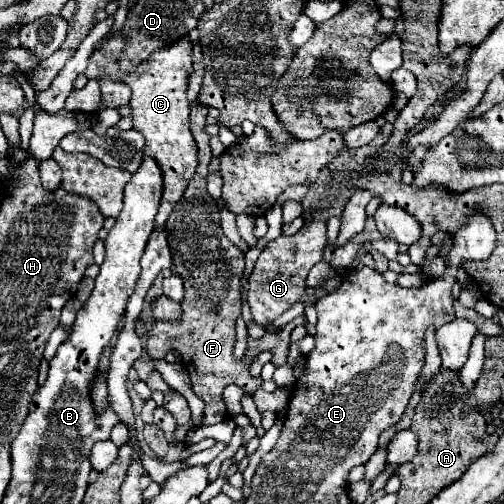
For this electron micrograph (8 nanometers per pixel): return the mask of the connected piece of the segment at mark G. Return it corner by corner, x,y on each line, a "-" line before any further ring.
310,221
296,235
292,237
280,235
278,239
270,241
264,247
250,275
250,291
248,291
252,319
258,325
270,327
272,321
276,321
284,311
288,311
300,299
300,295
304,293
306,275
316,263
322,261
326,247
328,247
326,221

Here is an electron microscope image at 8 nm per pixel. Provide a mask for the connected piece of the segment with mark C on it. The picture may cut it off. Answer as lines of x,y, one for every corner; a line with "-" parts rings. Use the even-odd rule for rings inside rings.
180,37
176,43
162,51
154,51
146,61
138,65
136,71
124,77
124,83
132,89
130,109
134,117
134,129
146,139
144,155
154,157
164,173
164,195
156,215
156,225
164,225
174,203
186,191
186,165
192,165
192,155
196,155
196,143
190,129
178,133
176,123
188,123
190,101
186,99
188,77
192,73
192,43
188,37
-
176,135
180,137
176,141

